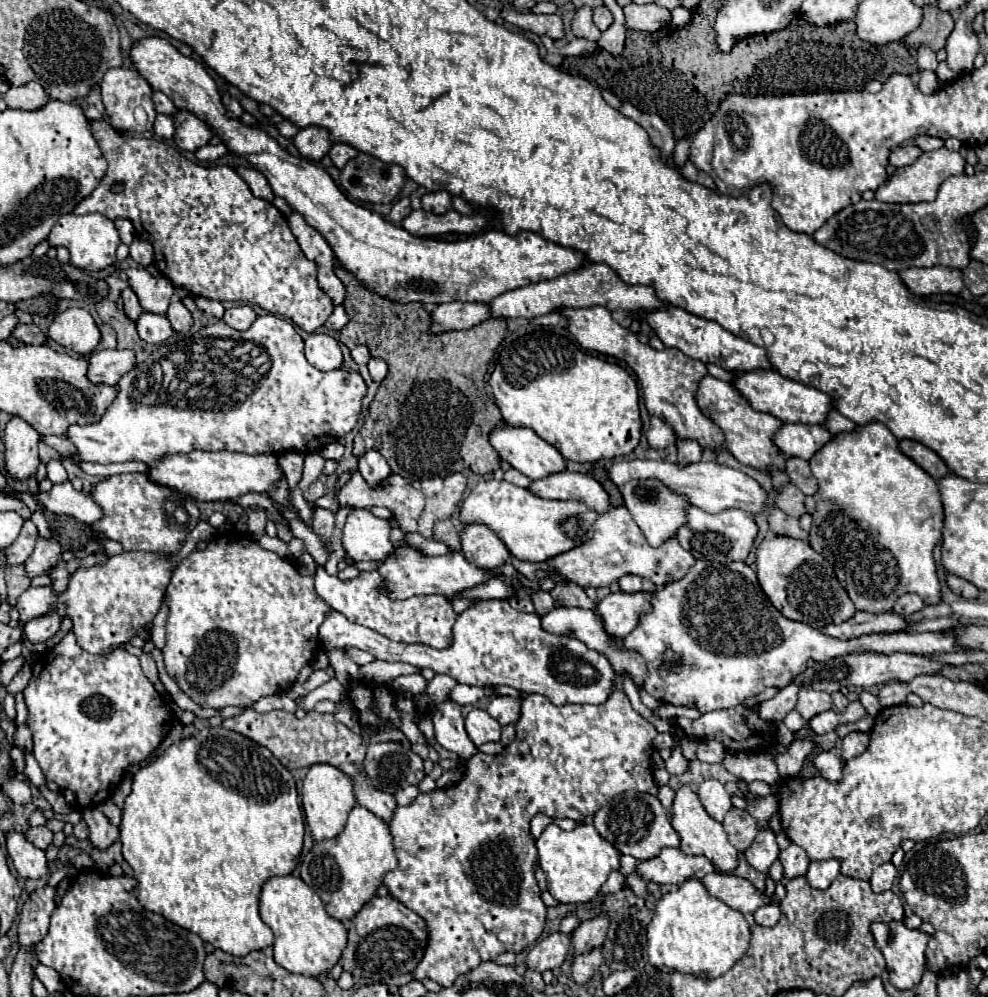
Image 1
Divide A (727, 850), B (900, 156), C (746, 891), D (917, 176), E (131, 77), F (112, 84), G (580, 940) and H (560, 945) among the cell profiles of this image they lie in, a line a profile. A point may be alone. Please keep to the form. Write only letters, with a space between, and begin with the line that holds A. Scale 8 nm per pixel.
A
B
C
D
E F
G
H

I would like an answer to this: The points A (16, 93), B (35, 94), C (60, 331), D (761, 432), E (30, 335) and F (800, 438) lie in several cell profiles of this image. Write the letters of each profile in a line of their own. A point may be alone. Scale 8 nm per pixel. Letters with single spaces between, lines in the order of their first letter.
A B
C
D
E
F

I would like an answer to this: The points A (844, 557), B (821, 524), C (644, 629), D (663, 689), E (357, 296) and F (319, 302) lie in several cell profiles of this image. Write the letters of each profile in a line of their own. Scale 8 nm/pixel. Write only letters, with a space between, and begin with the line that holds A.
A B
C D
E
F

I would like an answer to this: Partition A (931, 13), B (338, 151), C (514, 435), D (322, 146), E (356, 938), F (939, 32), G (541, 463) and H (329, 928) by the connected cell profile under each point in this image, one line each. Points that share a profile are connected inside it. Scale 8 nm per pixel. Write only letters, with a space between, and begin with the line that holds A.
A F
B
C G
D
E
H

